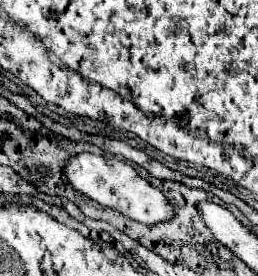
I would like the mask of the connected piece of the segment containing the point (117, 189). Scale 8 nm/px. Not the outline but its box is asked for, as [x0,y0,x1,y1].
[63,153,175,225]

